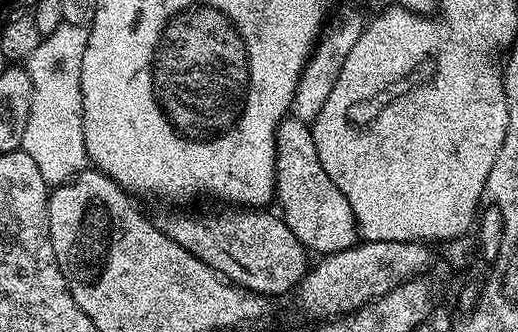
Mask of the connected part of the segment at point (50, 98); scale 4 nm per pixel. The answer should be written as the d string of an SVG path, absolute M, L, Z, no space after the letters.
M86 26L68 29L67 38L59 36L54 39L55 54L40 52L25 62L27 75L33 84L33 96L21 149L33 156L33 164L41 168L41 176L51 188L71 181L89 166L81 96L81 60L87 47L87 31Z

